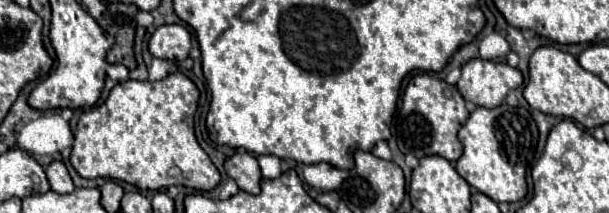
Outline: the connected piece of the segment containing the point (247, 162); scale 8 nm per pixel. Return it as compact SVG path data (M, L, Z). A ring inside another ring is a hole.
M236 152L232 158L226 160L224 168L226 168L226 174L232 180L236 180L240 190L244 190L248 194L260 192L262 174L260 174L260 166L258 166L256 156L252 156L250 152L244 152L244 154Z

